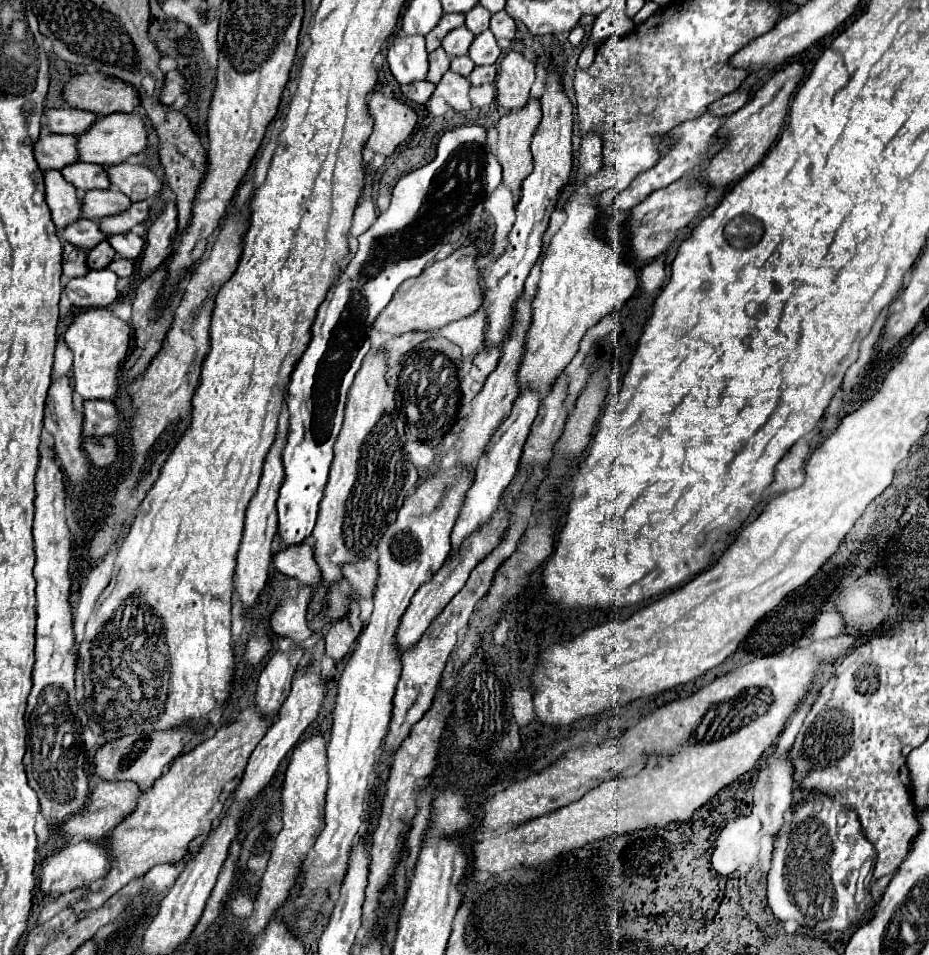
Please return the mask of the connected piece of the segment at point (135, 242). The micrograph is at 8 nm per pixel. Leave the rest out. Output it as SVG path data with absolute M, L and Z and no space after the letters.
M126 232L126 234L114 234L108 238L110 246L114 246L114 250L124 256L124 258L130 258L130 260L136 260L142 252L142 238L134 232Z

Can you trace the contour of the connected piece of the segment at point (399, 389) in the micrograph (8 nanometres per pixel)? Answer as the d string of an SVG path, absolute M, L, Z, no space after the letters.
M442 336L418 344L410 354L402 358L396 384L396 402L406 422L408 442L420 442L436 448L442 438L450 434L452 426L458 422L458 412L462 408L462 380L464 372L460 348Z

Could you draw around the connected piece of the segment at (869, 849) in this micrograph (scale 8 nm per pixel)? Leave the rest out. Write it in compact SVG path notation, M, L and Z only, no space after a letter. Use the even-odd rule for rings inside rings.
M810 794L792 806L788 824L774 838L772 868L768 872L768 906L782 922L798 920L806 928L822 922L822 932L844 932L874 902L870 894L872 868L868 884L860 876L866 858L876 858L876 850L866 840L858 814L830 796ZM852 912L858 912L858 916L852 918Z

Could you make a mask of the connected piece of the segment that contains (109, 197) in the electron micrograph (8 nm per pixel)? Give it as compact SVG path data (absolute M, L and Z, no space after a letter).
M116 188L90 190L82 194L82 216L84 218L106 218L118 212L124 212L130 206L130 198Z

